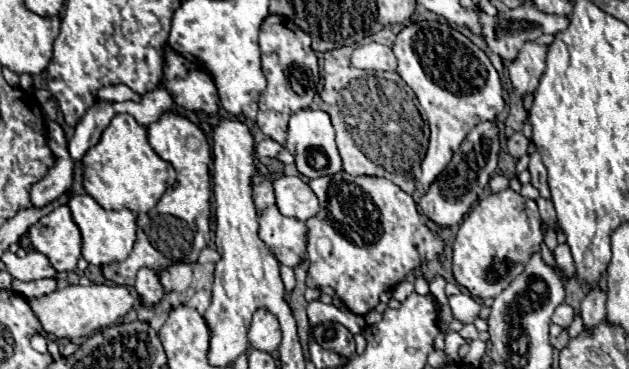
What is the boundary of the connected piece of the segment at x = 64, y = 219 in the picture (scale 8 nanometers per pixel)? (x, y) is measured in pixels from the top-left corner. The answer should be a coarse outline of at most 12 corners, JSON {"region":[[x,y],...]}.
{"region":[[68,206],[32,226],[30,242],[56,272],[76,270],[82,236]]}

